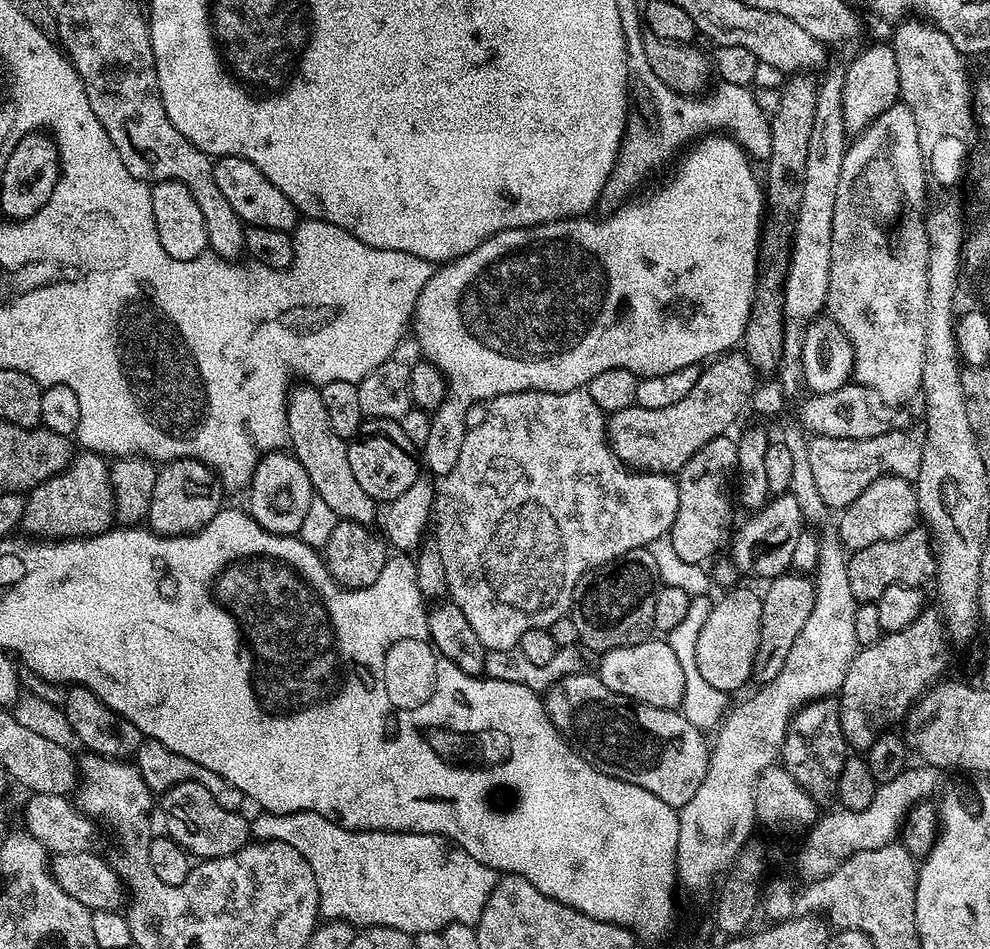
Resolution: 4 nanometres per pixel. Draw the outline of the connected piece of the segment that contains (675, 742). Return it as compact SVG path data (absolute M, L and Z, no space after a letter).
M576 672L573 676L564 676L556 680L543 693L544 709L554 722L561 736L590 766L594 766L602 774L610 774L614 778L622 778L634 786L642 786L642 790L650 790L654 798L662 798L666 806L679 809L694 798L698 786L702 786L702 778L706 778L708 769L709 741L704 741L705 733L696 728L680 710L671 708L655 708L626 698L622 694L614 694L610 686L600 681L599 675L587 676L584 672Z

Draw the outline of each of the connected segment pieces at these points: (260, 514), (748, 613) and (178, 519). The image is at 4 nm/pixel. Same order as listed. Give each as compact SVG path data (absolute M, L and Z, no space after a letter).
M277 450L261 457L252 471L248 490L250 490L250 496L246 506L252 520L258 522L268 533L276 533L279 536L299 533L314 493L305 468L298 463L295 456Z
M745 586L725 591L719 601L713 603L706 624L698 634L696 654L698 673L706 682L727 694L733 694L752 676L756 664L756 651L760 645L760 623L762 622L762 596Z
M201 460L167 461L156 473L154 494L150 498L150 510L146 517L147 527L161 536L197 532L221 512L225 501L220 488L222 484L217 473L207 468Z

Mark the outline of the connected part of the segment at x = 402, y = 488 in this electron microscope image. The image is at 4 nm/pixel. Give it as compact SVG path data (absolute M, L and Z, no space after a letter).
M365 419L360 433L347 441L347 446L350 470L354 470L358 486L362 486L362 490L366 490L366 494L377 502L391 502L398 498L398 494L406 494L406 490L410 490L410 486L421 479L422 464L414 442L410 442L409 436L395 419Z

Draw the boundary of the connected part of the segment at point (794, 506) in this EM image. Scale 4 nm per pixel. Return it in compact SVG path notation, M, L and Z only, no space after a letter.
M776 494L772 501L765 503L755 511L744 524L740 533L730 540L730 559L732 565L740 571L741 577L757 576L761 582L767 582L776 576L783 576L792 568L794 549L798 538L806 531L806 521L802 509L798 506L798 498L790 494Z

